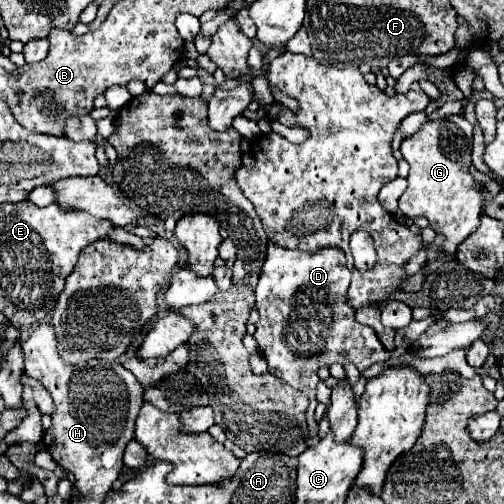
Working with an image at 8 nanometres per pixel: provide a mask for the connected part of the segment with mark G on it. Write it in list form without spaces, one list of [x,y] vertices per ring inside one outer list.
[[[455,114],[445,122],[429,120],[417,134],[401,142],[401,154],[409,162],[411,170],[407,176],[407,188],[399,198],[399,210],[411,220],[425,216],[433,230],[445,234],[447,240],[443,250],[447,254],[455,254],[457,246],[479,228],[483,212],[485,192],[483,188],[477,188],[477,180],[469,172],[471,148],[473,126],[461,114]]]

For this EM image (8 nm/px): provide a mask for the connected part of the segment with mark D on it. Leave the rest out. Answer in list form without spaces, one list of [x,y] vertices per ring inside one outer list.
[[[269,242],[267,260],[255,288],[261,318],[253,336],[269,364],[269,372],[289,386],[309,394],[311,402],[307,408],[307,424],[311,436],[317,434],[313,412],[317,406],[317,370],[321,366],[353,362],[359,370],[365,370],[375,362],[385,362],[399,356],[399,350],[389,352],[369,326],[355,320],[355,310],[347,306],[349,280],[351,270],[347,268],[345,254],[339,248],[327,246],[323,250],[315,250],[315,254],[305,254],[301,250],[287,250],[275,246],[275,242]]]

